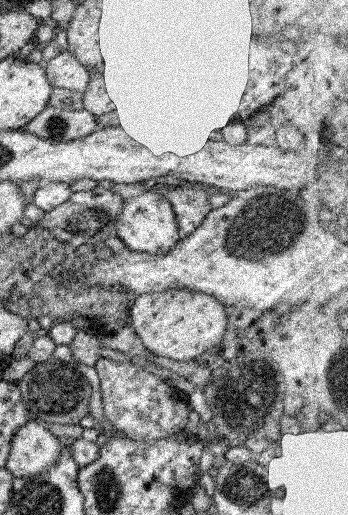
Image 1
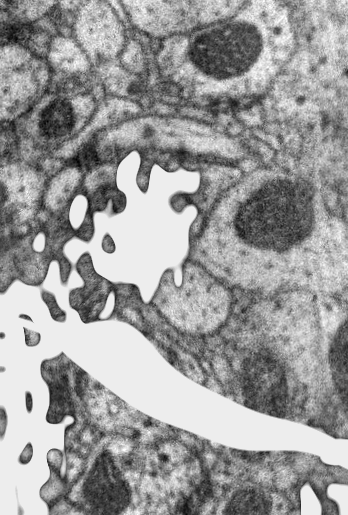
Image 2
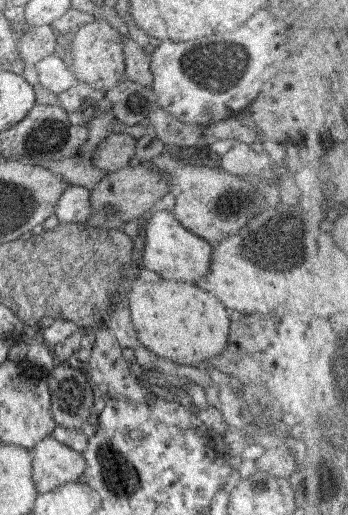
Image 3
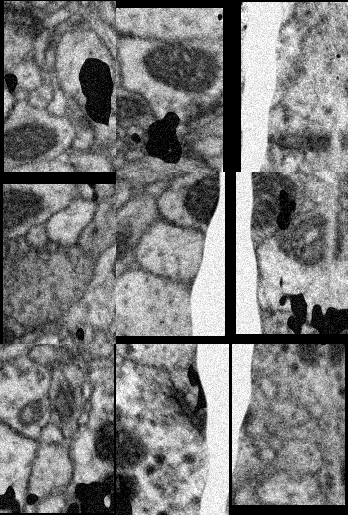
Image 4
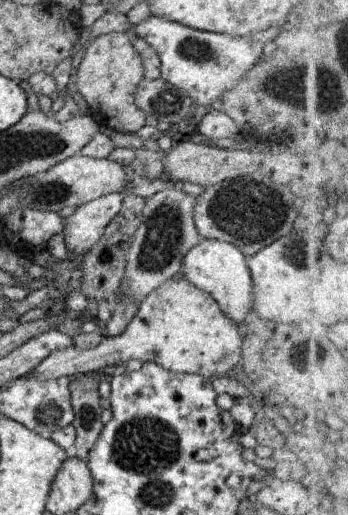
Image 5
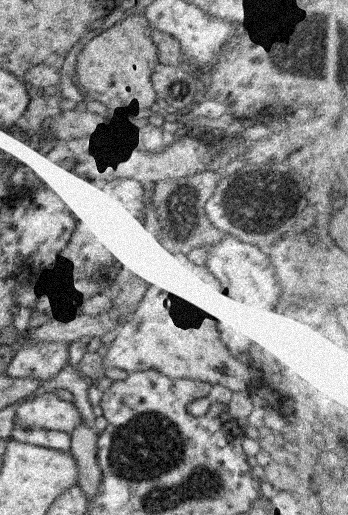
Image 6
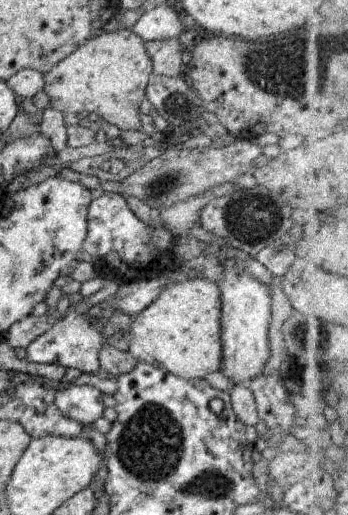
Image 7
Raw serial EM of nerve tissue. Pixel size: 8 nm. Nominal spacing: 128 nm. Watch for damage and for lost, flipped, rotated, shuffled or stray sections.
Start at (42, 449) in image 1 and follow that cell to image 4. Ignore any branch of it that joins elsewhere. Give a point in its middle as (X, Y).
(52, 471)

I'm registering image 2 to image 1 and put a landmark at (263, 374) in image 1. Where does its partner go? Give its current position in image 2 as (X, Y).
(269, 357)

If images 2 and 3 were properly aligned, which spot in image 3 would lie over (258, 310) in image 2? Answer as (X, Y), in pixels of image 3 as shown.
(252, 327)

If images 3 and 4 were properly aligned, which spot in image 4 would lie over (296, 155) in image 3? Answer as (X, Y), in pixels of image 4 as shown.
(321, 158)

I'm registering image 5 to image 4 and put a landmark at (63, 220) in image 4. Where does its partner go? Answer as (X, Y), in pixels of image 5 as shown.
(79, 211)

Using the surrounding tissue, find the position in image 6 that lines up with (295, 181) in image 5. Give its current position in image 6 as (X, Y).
(308, 161)

